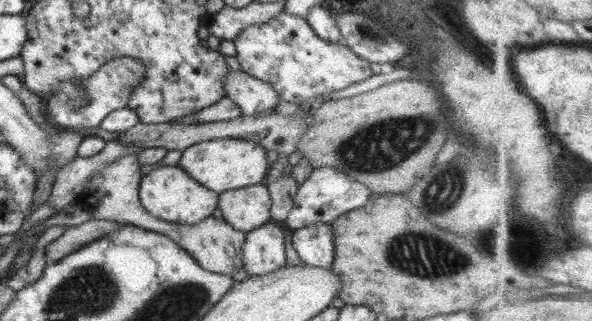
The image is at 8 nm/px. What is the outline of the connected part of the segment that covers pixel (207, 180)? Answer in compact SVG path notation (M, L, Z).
M223 138L193 144L182 151L178 165L198 183L220 195L228 190L245 188L264 181L268 172L267 149L249 140Z

